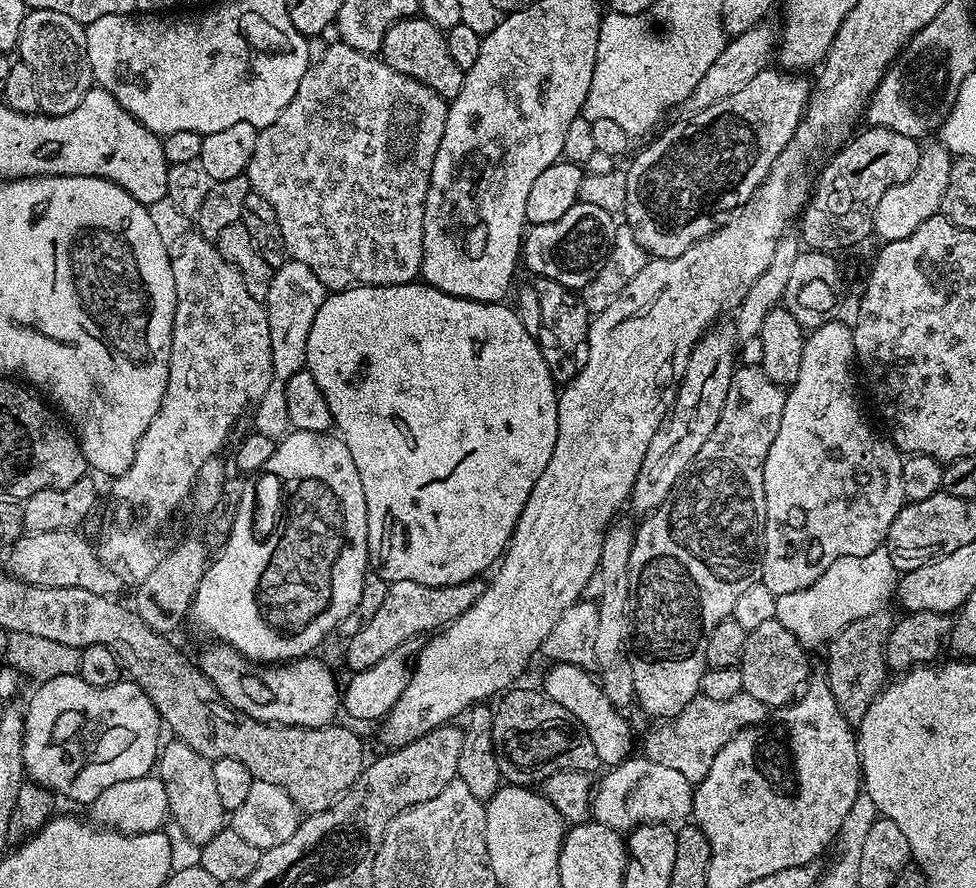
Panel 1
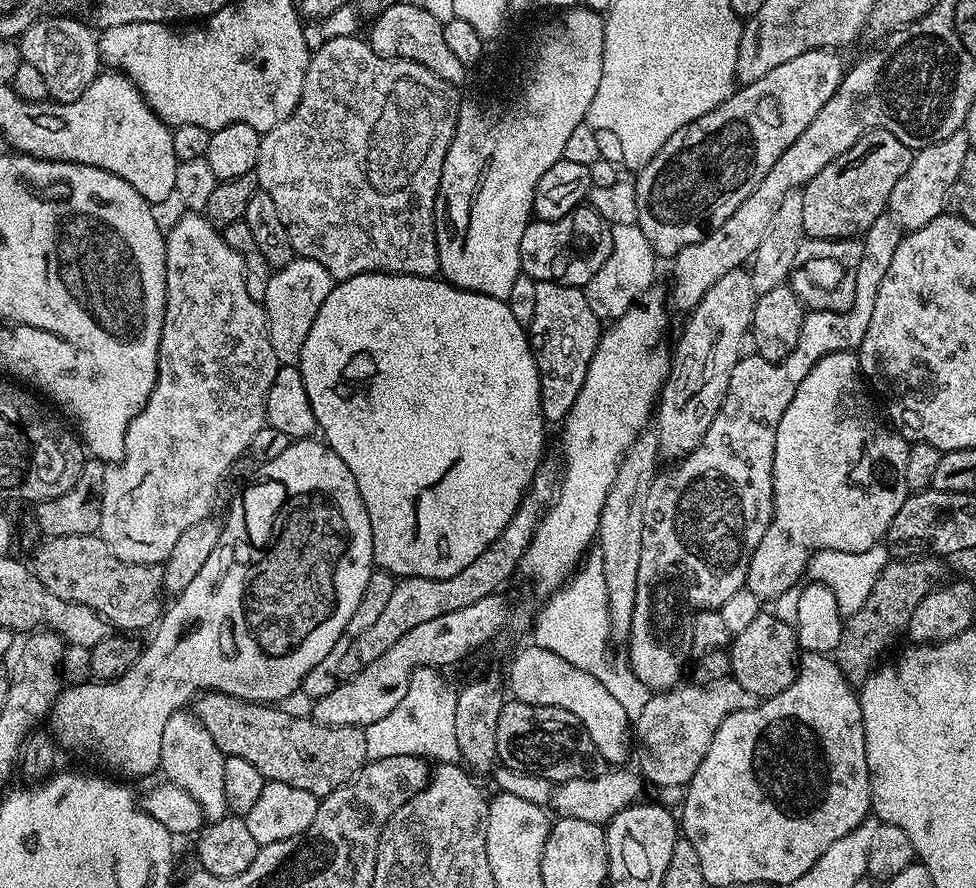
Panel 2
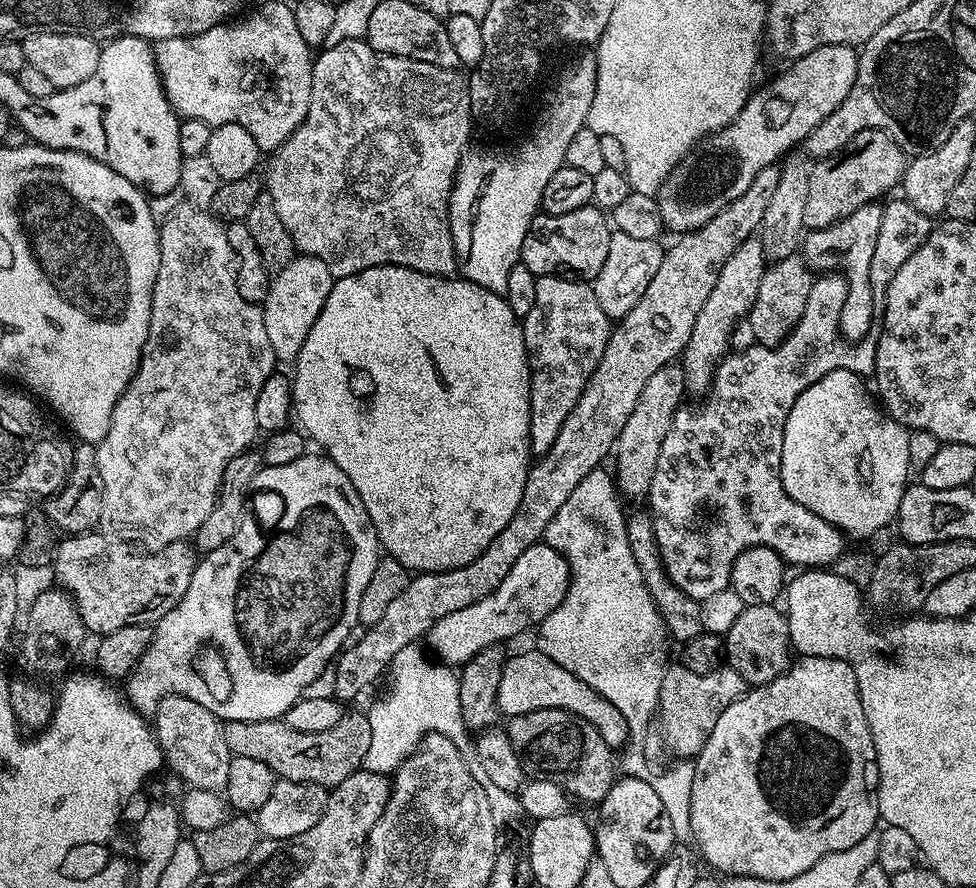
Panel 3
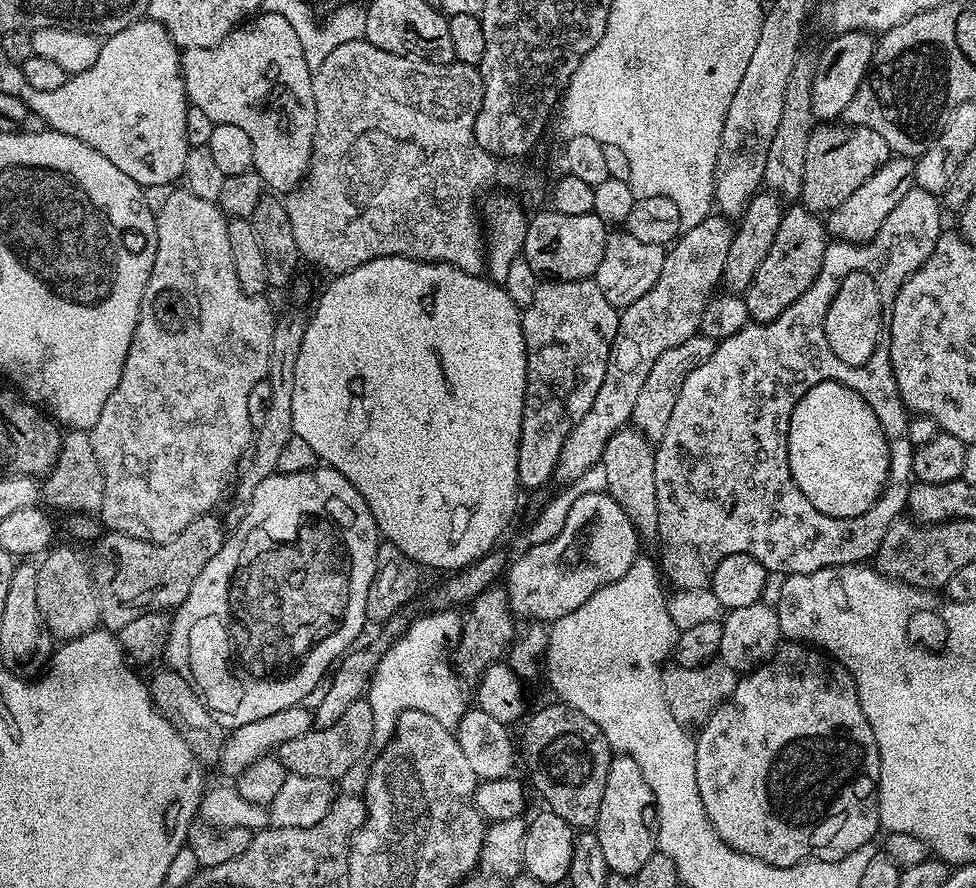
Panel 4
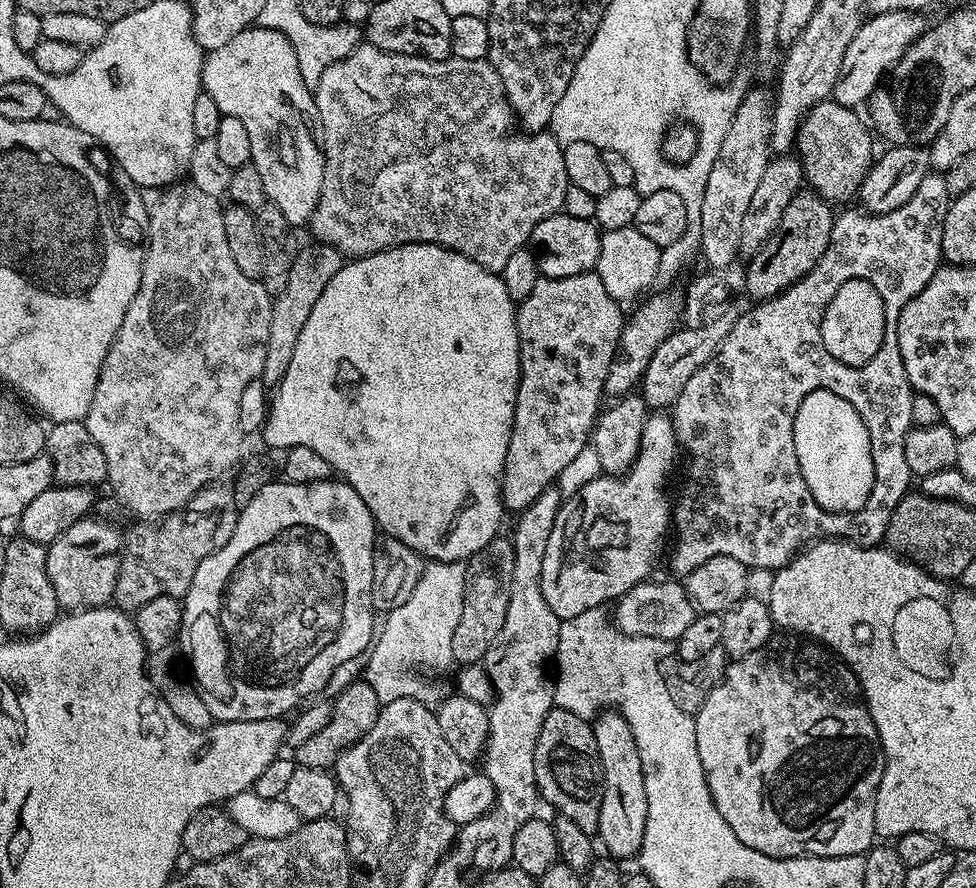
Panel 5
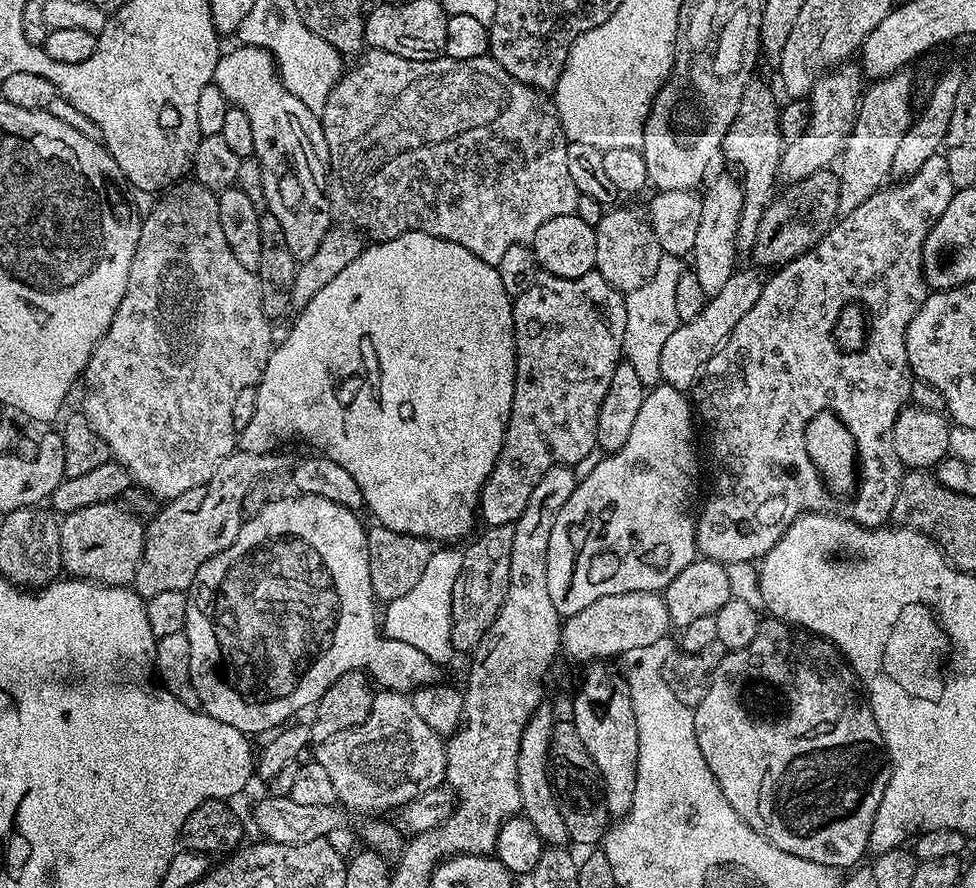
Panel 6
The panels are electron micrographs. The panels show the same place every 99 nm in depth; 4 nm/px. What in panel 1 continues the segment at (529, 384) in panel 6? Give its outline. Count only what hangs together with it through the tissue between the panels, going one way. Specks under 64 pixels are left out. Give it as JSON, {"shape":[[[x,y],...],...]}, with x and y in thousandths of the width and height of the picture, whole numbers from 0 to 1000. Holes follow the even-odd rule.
{"shape":[[[552,313],[547,323],[551,331],[551,346],[555,348],[555,367],[551,380],[555,403],[559,403],[567,429],[577,435],[594,420],[596,412],[600,412],[605,354],[593,332],[587,325],[576,322],[576,318]]]}

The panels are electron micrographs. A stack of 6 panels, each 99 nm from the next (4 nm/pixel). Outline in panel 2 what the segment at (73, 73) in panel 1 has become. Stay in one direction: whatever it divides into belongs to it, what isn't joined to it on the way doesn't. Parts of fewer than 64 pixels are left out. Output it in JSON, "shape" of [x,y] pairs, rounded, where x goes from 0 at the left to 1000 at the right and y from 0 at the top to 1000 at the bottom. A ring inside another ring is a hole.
{"shape":[[[73,17],[50,18],[36,25],[18,42],[24,71],[36,74],[47,91],[47,101],[54,114],[71,117],[97,92],[105,77],[99,37],[93,36]]]}

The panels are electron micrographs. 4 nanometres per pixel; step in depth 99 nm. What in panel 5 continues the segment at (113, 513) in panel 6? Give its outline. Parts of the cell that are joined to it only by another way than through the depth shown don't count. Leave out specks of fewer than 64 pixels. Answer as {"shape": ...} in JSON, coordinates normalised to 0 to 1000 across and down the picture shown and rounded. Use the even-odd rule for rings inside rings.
{"shape":[[[94,584],[76,588],[68,601],[48,614],[47,646],[51,646],[51,660],[55,660],[55,669],[66,687],[106,685],[119,670],[123,627],[129,608],[117,591]]]}

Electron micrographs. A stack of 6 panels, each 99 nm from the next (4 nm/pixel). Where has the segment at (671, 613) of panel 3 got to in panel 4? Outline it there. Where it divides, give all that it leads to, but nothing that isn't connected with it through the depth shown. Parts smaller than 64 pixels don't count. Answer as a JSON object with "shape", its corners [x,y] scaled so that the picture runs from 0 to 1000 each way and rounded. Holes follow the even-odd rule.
{"shape":[[[650,480],[635,482],[627,490],[625,498],[617,507],[616,525],[621,528],[621,553],[637,570],[652,595],[657,609],[671,609],[675,605],[674,565],[670,552],[670,508],[669,499],[662,494]]]}

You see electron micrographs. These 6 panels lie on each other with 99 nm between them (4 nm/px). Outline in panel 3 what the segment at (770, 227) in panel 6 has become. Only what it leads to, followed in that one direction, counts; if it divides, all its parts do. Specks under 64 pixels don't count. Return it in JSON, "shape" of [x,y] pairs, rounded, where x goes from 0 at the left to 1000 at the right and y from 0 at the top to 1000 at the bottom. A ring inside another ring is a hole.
{"shape":[[[816,286],[806,288],[804,293],[788,296],[784,301],[781,322],[777,322],[777,336],[773,336],[773,345],[764,357],[764,366],[770,373],[769,382],[774,386],[792,392],[814,373],[818,358],[822,358],[822,349],[826,349],[833,314],[833,303]]]}

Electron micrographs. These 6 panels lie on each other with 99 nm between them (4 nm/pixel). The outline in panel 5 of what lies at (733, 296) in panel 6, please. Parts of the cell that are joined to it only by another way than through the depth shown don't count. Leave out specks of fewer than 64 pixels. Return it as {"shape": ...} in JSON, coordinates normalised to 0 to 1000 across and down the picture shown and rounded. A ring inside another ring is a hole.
{"shape":[[[726,364],[719,369],[694,368],[682,381],[682,385],[670,394],[670,403],[666,403],[666,412],[662,412],[658,429],[658,445],[665,461],[688,461],[695,444],[699,444],[703,430],[707,430],[707,426],[711,426],[711,421],[715,421],[723,408],[727,408],[730,400],[738,392],[738,384],[742,382],[744,373],[743,366],[734,364]]]}

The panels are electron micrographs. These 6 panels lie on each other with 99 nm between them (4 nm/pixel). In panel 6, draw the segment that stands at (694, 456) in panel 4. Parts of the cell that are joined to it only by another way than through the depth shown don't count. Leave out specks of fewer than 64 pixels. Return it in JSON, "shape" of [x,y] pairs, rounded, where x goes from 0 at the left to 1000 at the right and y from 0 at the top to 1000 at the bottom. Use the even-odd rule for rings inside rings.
{"shape":[[[960,173],[949,178],[949,185],[941,191],[941,196],[930,199],[929,203],[921,204],[920,209],[907,209],[897,216],[879,236],[871,236],[871,241],[861,243],[852,258],[845,264],[833,279],[826,286],[814,291],[790,307],[791,312],[783,315],[783,325],[773,340],[773,346],[760,357],[760,363],[752,367],[748,381],[727,403],[727,408],[721,413],[717,427],[713,429],[707,441],[707,450],[711,456],[714,470],[721,472],[723,481],[730,485],[730,509],[738,517],[742,532],[746,535],[746,545],[742,545],[721,568],[721,573],[716,573],[713,583],[713,619],[722,631],[734,631],[743,637],[750,635],[762,635],[765,631],[778,633],[801,606],[804,597],[810,592],[820,581],[828,577],[848,577],[851,573],[853,555],[844,547],[839,529],[834,525],[830,511],[826,507],[826,484],[828,477],[840,464],[853,464],[860,473],[871,484],[871,489],[877,495],[877,512],[879,515],[879,555],[881,554],[881,568],[869,568],[865,573],[860,573],[859,580],[865,586],[873,586],[876,590],[882,590],[885,595],[901,595],[911,589],[916,565],[920,561],[920,547],[924,547],[924,538],[928,530],[926,521],[920,516],[920,507],[916,507],[916,475],[922,463],[931,454],[934,445],[934,413],[928,399],[928,372],[936,358],[936,354],[949,340],[953,328],[951,319],[947,315],[945,304],[945,277],[949,273],[949,264],[965,245],[969,232],[973,232],[973,223],[977,213],[973,205],[973,196],[969,191],[969,175]],[[869,343],[880,343],[888,357],[888,378],[885,391],[889,396],[865,396],[856,385],[856,365],[859,363],[861,350]]]}

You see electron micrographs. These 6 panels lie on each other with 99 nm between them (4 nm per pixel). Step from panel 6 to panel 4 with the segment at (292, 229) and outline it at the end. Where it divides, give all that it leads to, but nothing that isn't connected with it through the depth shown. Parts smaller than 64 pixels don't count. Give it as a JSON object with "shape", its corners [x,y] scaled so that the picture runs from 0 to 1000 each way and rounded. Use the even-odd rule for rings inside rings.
{"shape":[[[267,12],[265,16],[250,24],[246,30],[242,32],[227,47],[223,47],[218,54],[190,54],[184,64],[184,78],[189,84],[189,100],[193,107],[193,116],[196,120],[208,124],[220,140],[235,140],[245,142],[254,152],[256,161],[260,163],[260,182],[258,188],[266,197],[272,208],[280,217],[294,218],[307,206],[316,196],[316,184],[320,180],[320,161],[324,150],[324,116],[322,115],[322,101],[320,100],[321,78],[316,75],[314,61],[309,61],[309,47],[305,47],[305,38],[301,38],[301,29],[289,20],[289,16],[284,14]]]}

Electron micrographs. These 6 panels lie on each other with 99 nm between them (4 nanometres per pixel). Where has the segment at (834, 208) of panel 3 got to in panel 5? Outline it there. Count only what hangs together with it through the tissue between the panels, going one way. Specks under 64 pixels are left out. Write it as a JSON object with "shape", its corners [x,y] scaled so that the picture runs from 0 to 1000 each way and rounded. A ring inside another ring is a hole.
{"shape":[[[851,110],[838,115],[838,119],[824,130],[814,163],[822,177],[827,211],[849,227],[869,225],[872,221],[874,224],[895,184],[892,152],[886,132],[878,123],[863,119]]]}

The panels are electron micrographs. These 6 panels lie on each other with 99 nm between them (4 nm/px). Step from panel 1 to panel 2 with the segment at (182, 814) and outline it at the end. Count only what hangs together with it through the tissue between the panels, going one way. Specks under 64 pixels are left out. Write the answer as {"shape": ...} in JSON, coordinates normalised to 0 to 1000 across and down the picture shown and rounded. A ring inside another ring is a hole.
{"shape":[[[185,800],[179,802],[170,813],[170,822],[166,822],[166,849],[164,850],[163,868],[168,869],[167,877],[173,883],[186,885],[203,908],[207,908],[210,925],[226,923],[235,918],[232,908],[232,890],[228,882],[230,866],[228,847],[219,840],[219,831],[215,831],[215,822],[207,818],[200,801]]]}

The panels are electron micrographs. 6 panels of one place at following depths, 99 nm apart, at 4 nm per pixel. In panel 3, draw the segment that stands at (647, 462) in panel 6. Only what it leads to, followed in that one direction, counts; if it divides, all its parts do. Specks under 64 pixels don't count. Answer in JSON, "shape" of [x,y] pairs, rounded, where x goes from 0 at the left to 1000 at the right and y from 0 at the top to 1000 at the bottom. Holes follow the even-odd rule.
{"shape":[[[561,610],[543,615],[543,619],[527,633],[523,646],[514,651],[514,660],[510,660],[506,669],[498,669],[498,673],[486,678],[486,682],[476,682],[473,687],[465,687],[465,691],[457,691],[457,696],[449,696],[439,711],[436,724],[455,748],[474,750],[486,736],[507,725],[515,726],[516,721],[525,721],[540,707],[548,708],[553,704],[576,678],[583,652],[582,632],[573,617]]]}

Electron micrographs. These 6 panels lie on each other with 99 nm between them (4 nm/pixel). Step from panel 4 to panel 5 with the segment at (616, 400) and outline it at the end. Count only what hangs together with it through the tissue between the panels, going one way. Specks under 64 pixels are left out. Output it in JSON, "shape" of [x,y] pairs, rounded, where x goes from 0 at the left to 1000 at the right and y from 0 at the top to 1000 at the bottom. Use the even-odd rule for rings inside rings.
{"shape":[[[670,333],[666,338],[661,337],[656,348],[649,356],[644,355],[639,363],[639,370],[635,377],[635,394],[632,396],[629,408],[625,412],[625,421],[621,423],[620,443],[624,447],[634,448],[644,445],[649,440],[648,437],[657,431],[660,427],[660,418],[662,412],[666,412],[666,403],[670,403],[670,394],[674,390],[678,390],[678,385],[682,385],[682,381],[691,373],[699,360],[699,342],[696,337],[692,338],[689,333]]]}

